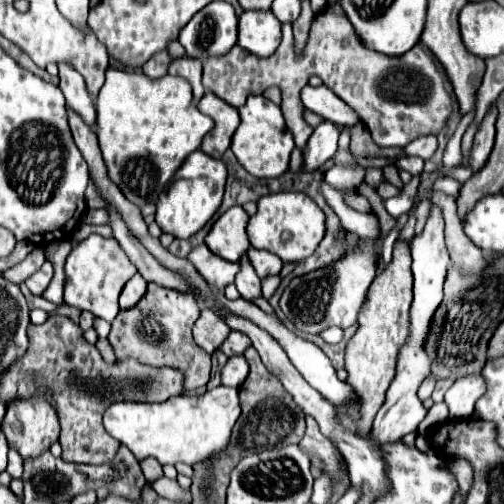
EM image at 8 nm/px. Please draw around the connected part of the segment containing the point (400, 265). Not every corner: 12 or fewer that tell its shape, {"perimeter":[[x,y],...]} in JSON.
{"perimeter":[[405,240],[375,276],[345,346],[345,370],[371,430],[409,336],[411,254]]}

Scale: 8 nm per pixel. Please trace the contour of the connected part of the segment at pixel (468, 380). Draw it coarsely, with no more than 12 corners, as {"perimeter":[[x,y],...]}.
{"perimeter":[[483,376],[459,378],[443,402],[451,420],[469,420],[485,394]]}

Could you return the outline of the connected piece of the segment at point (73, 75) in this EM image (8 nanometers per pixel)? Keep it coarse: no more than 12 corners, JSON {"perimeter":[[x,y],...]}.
{"perimeter":[[59,64],[67,108],[95,126],[93,98],[73,66]]}

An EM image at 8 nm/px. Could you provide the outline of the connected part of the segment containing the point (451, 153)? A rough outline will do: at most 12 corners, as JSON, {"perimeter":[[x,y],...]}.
{"perimeter":[[475,111],[462,117],[443,156],[447,168],[461,164],[461,140],[475,117]]}

